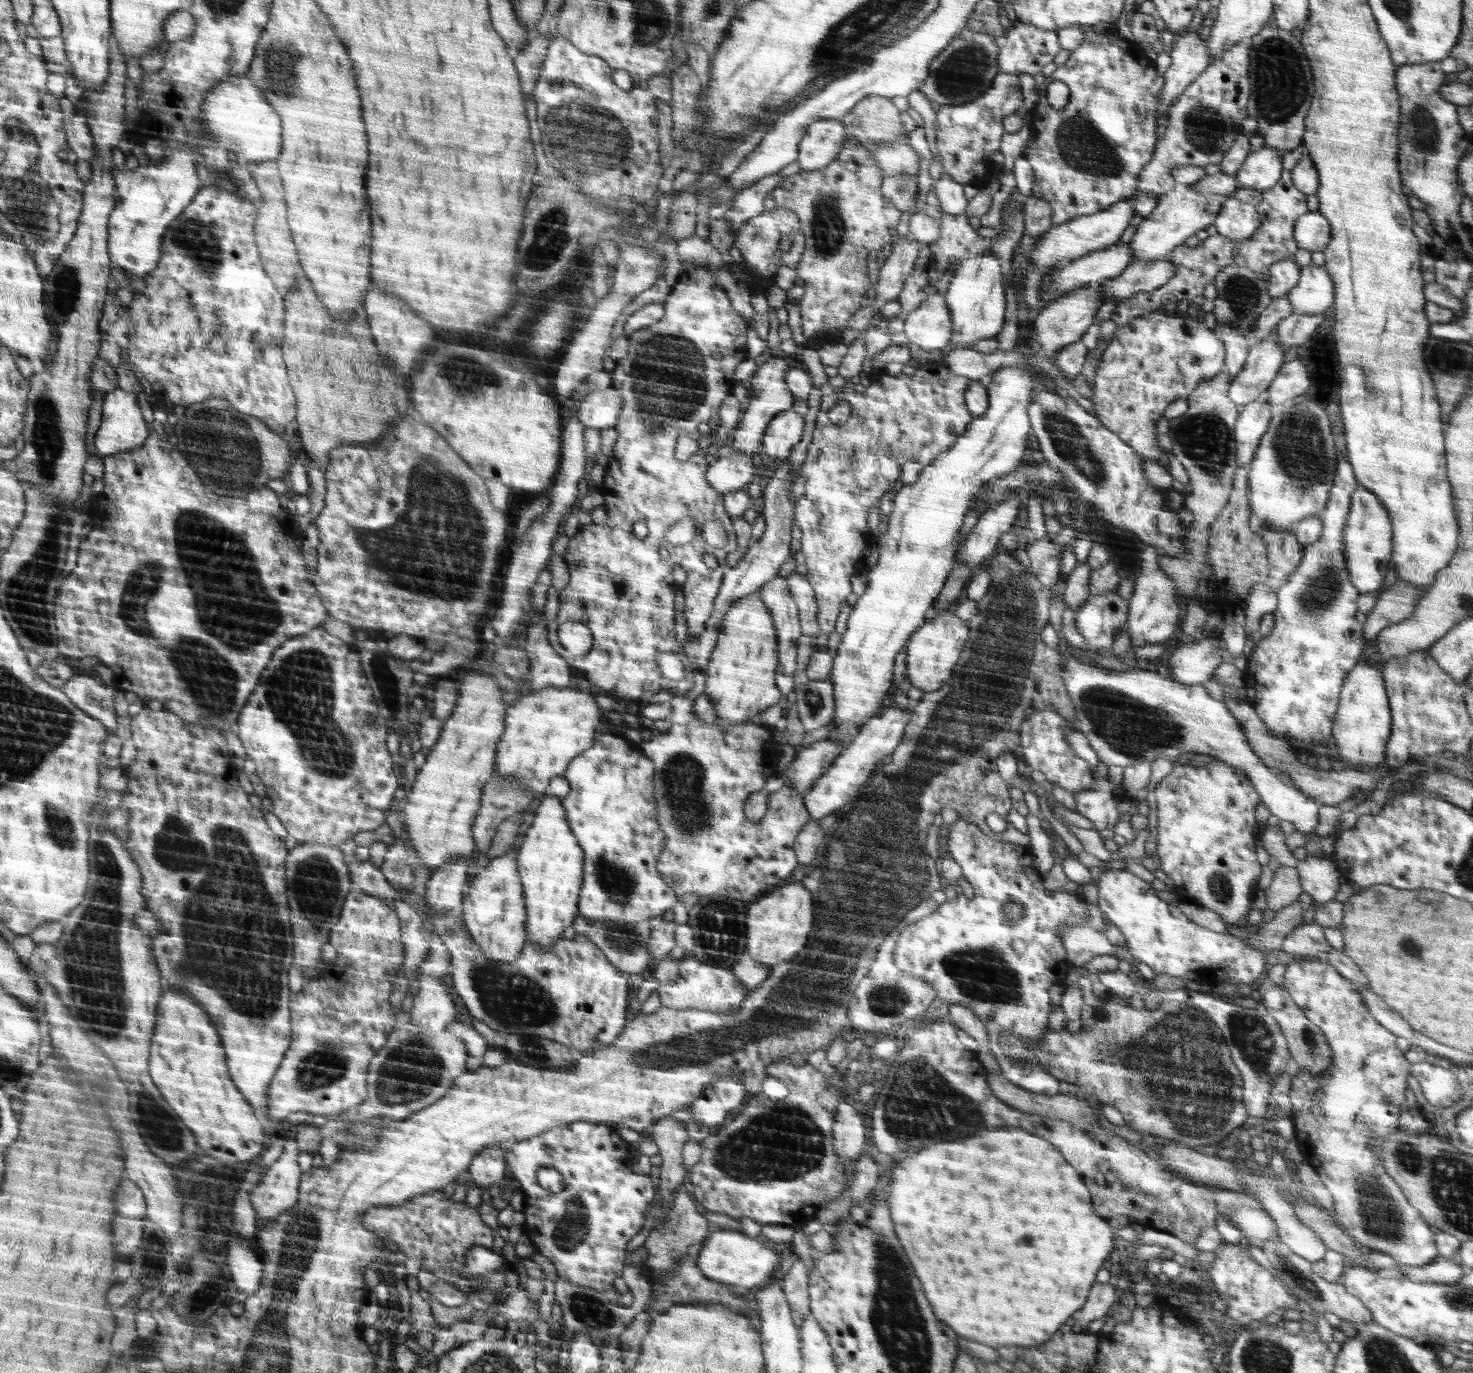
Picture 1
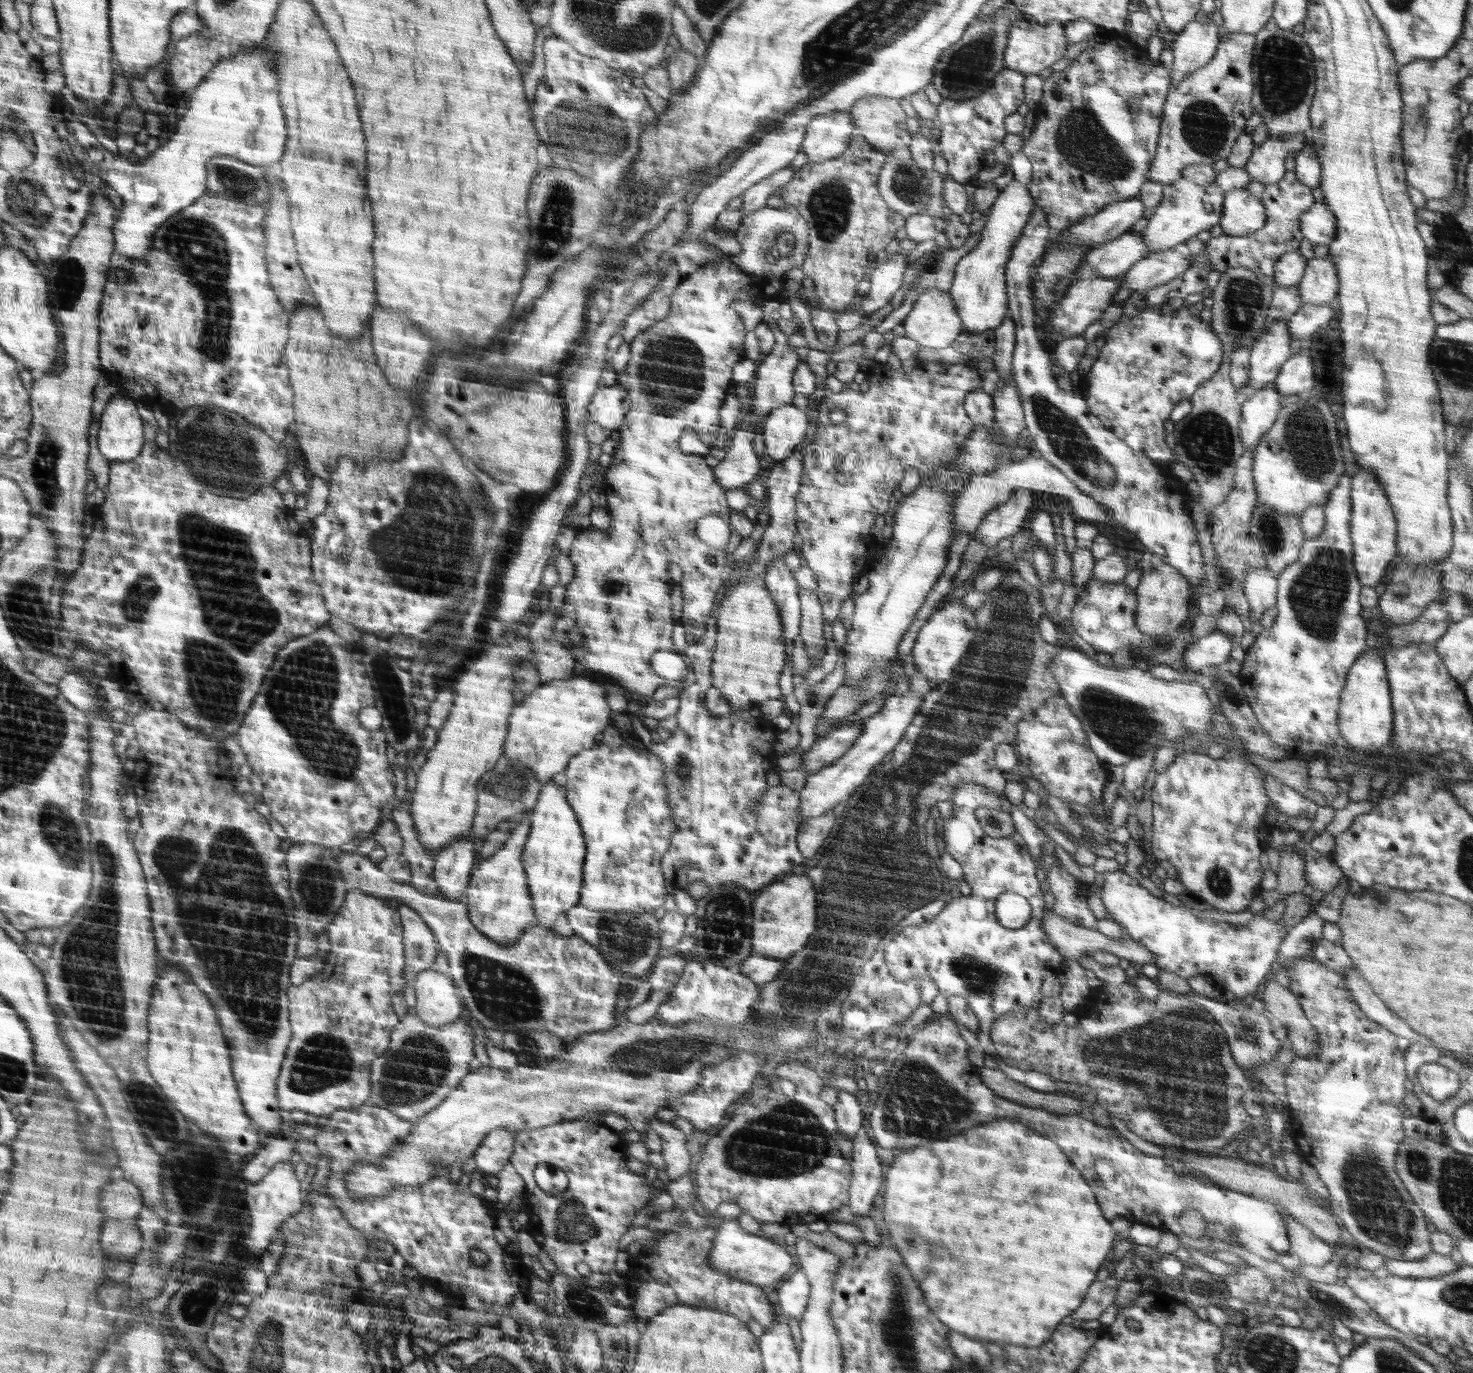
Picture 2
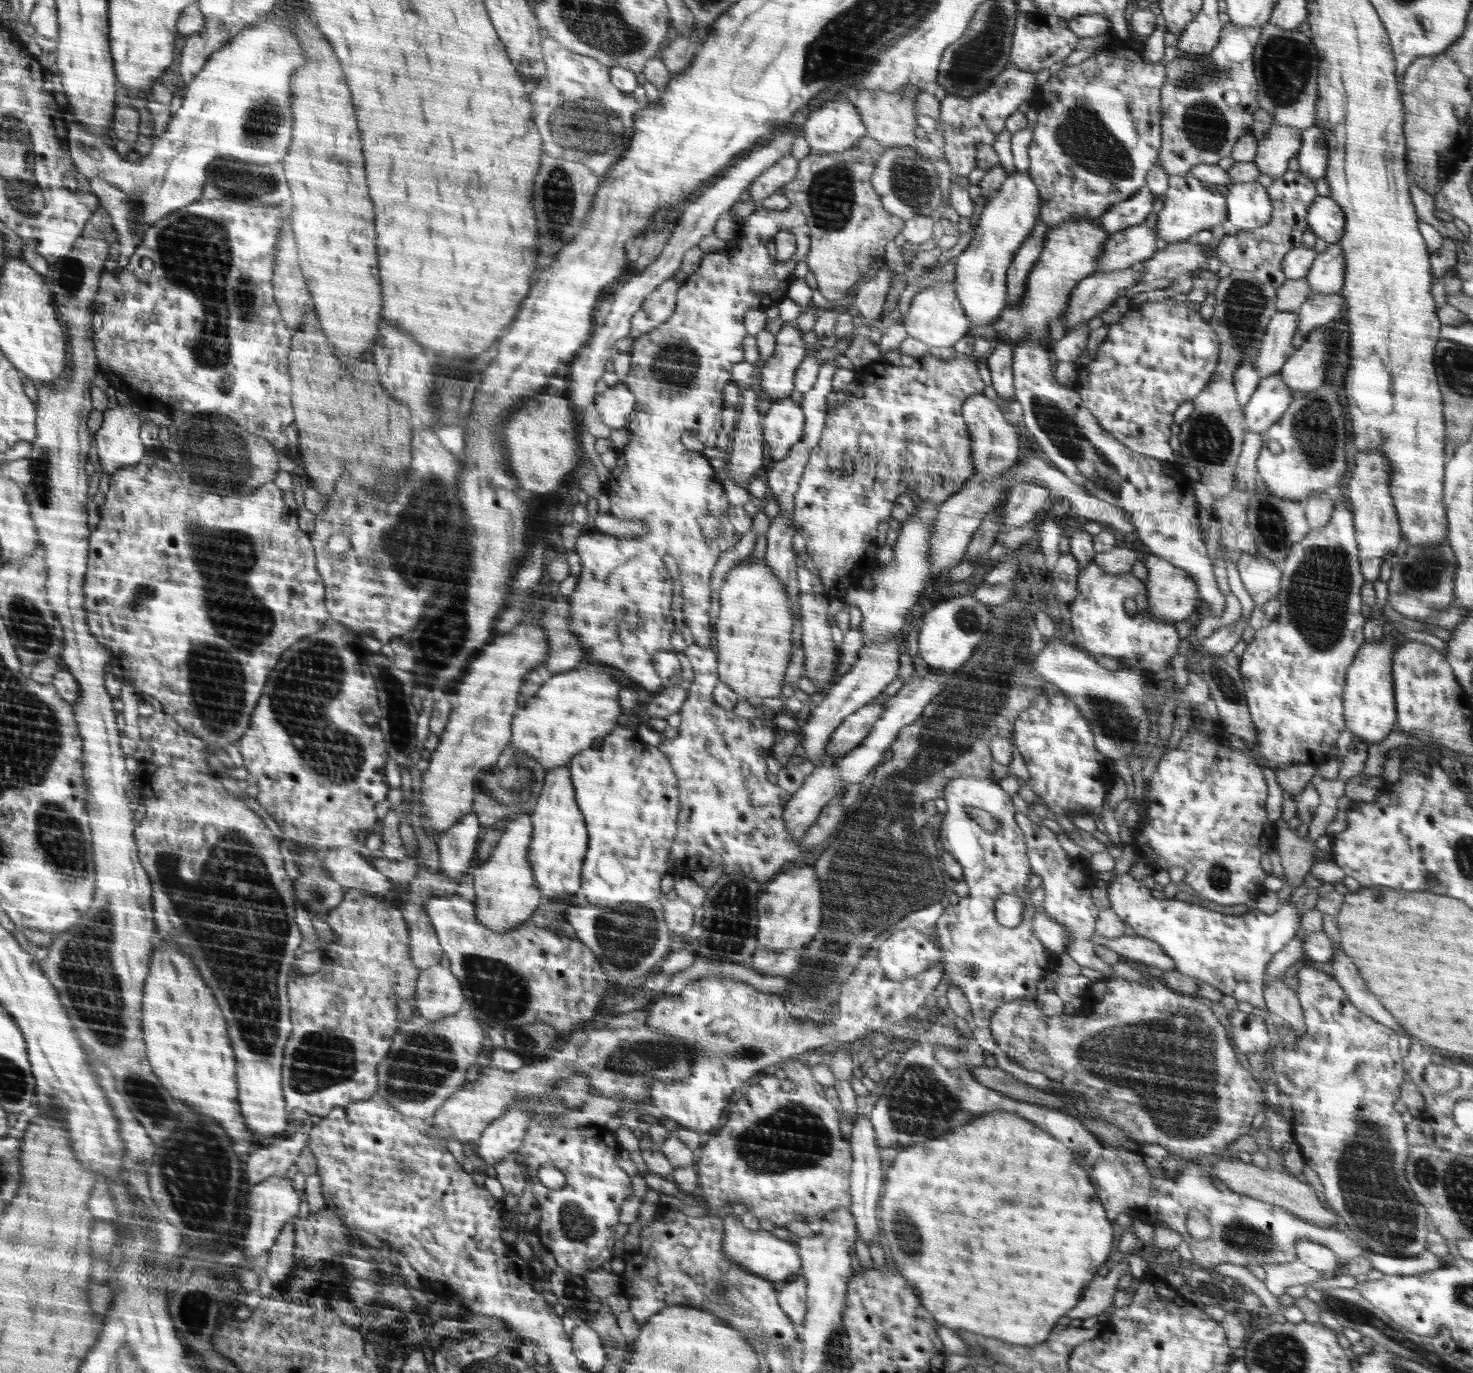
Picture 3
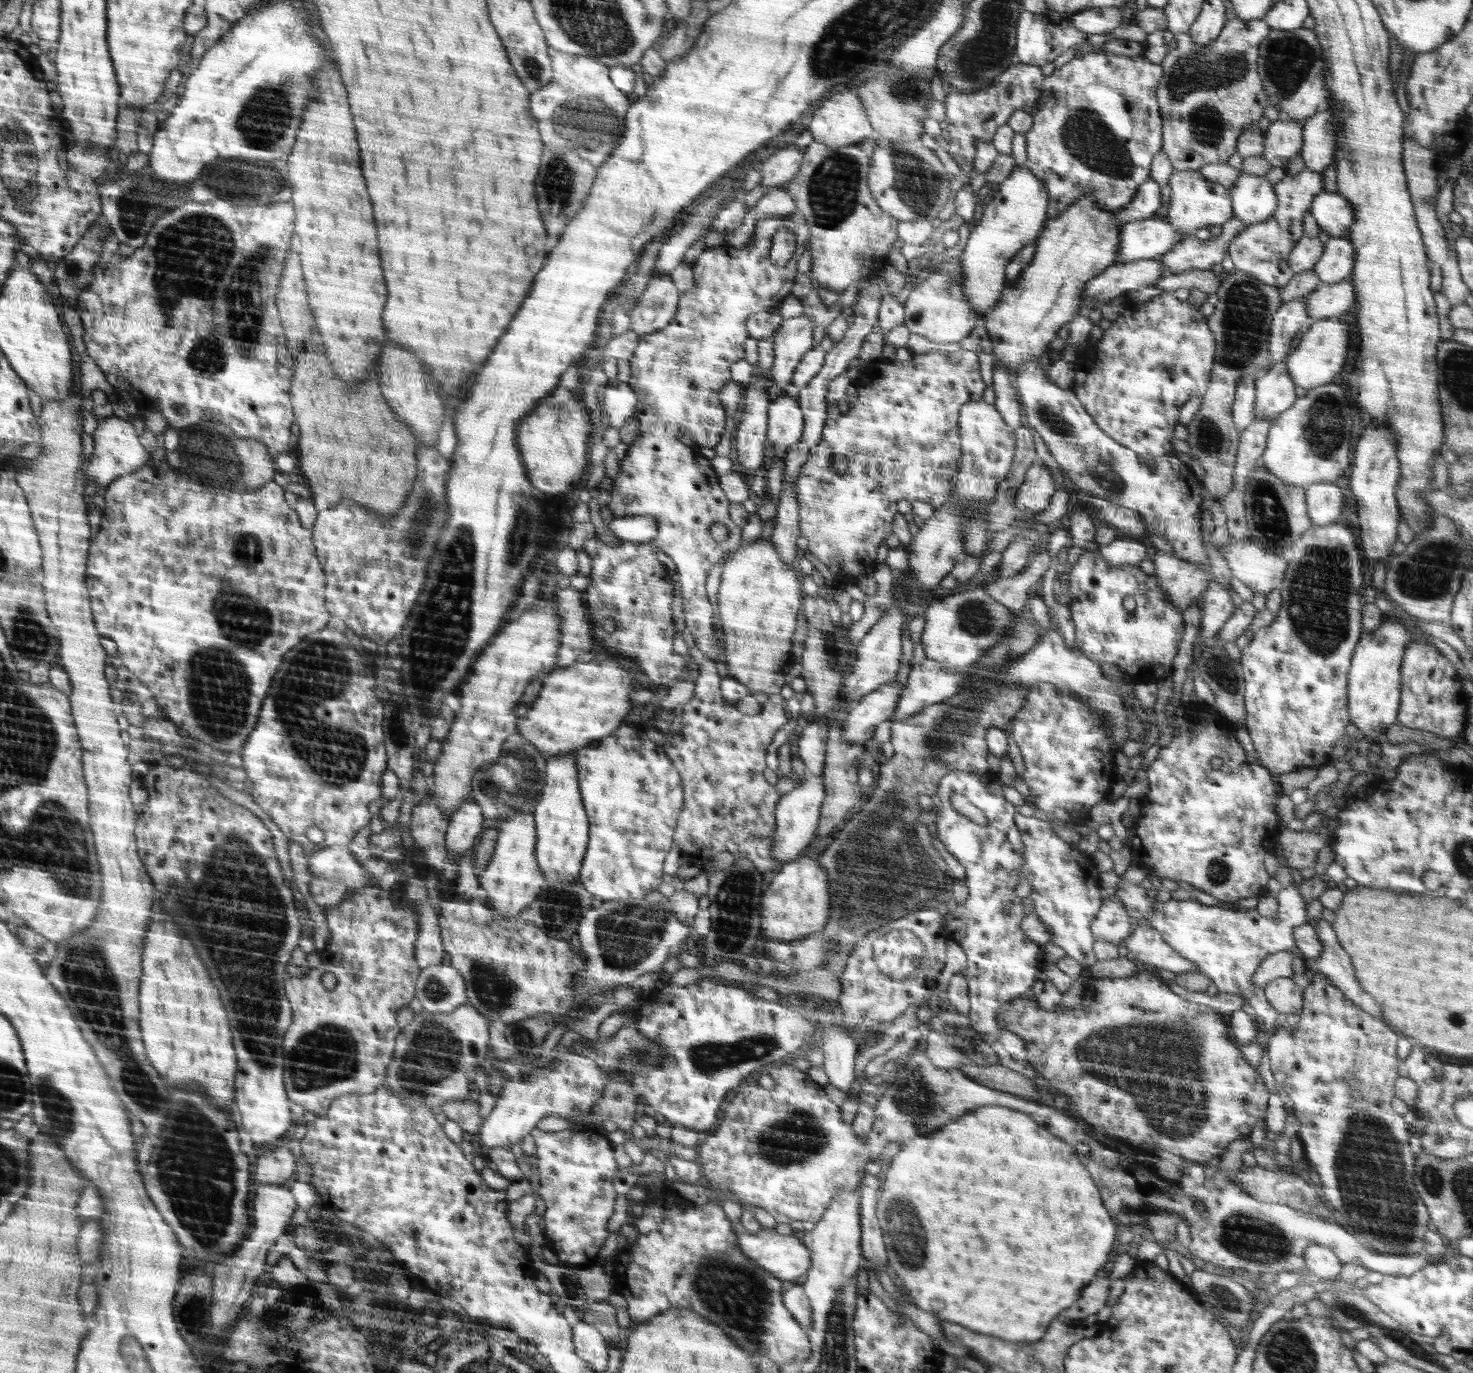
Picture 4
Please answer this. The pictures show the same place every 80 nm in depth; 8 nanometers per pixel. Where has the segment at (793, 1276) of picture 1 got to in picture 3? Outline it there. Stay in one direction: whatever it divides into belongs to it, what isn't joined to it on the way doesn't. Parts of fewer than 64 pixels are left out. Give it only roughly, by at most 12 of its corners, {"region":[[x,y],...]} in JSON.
{"region":[[806,1280],[778,1289],[778,1305],[797,1327],[807,1312]]}

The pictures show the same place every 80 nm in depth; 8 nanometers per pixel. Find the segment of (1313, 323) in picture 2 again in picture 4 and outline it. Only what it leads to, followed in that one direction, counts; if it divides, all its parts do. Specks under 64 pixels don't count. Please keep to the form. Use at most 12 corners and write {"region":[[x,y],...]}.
{"region":[[1351,277],[1307,295],[1309,323],[1355,303]]}

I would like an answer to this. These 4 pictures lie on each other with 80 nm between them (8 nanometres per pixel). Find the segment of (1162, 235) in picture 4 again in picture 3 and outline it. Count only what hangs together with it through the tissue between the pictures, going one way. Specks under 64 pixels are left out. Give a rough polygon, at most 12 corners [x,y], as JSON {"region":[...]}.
{"region":[[1145,221],[1113,234],[1096,273],[1152,258],[1157,226]]}

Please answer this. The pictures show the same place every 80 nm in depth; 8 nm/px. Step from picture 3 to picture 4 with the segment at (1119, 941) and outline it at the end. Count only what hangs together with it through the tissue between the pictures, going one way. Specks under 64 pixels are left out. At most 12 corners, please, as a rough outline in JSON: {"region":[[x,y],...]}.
{"region":[[1147,920],[1124,940],[1131,958],[1174,973],[1197,972]]}

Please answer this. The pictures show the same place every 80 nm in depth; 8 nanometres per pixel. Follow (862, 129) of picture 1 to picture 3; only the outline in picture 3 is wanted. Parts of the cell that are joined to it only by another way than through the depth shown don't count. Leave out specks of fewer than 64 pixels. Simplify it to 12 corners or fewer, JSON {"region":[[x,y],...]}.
{"region":[[858,91],[854,102],[870,138],[886,148],[918,140],[915,98],[895,92]]}

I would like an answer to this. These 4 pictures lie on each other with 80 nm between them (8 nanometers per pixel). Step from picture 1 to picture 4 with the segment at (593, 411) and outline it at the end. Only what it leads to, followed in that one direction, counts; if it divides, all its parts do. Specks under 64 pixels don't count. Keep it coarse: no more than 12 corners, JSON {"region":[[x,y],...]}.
{"region":[[627,383],[608,385],[602,408],[619,429],[638,397]]}

